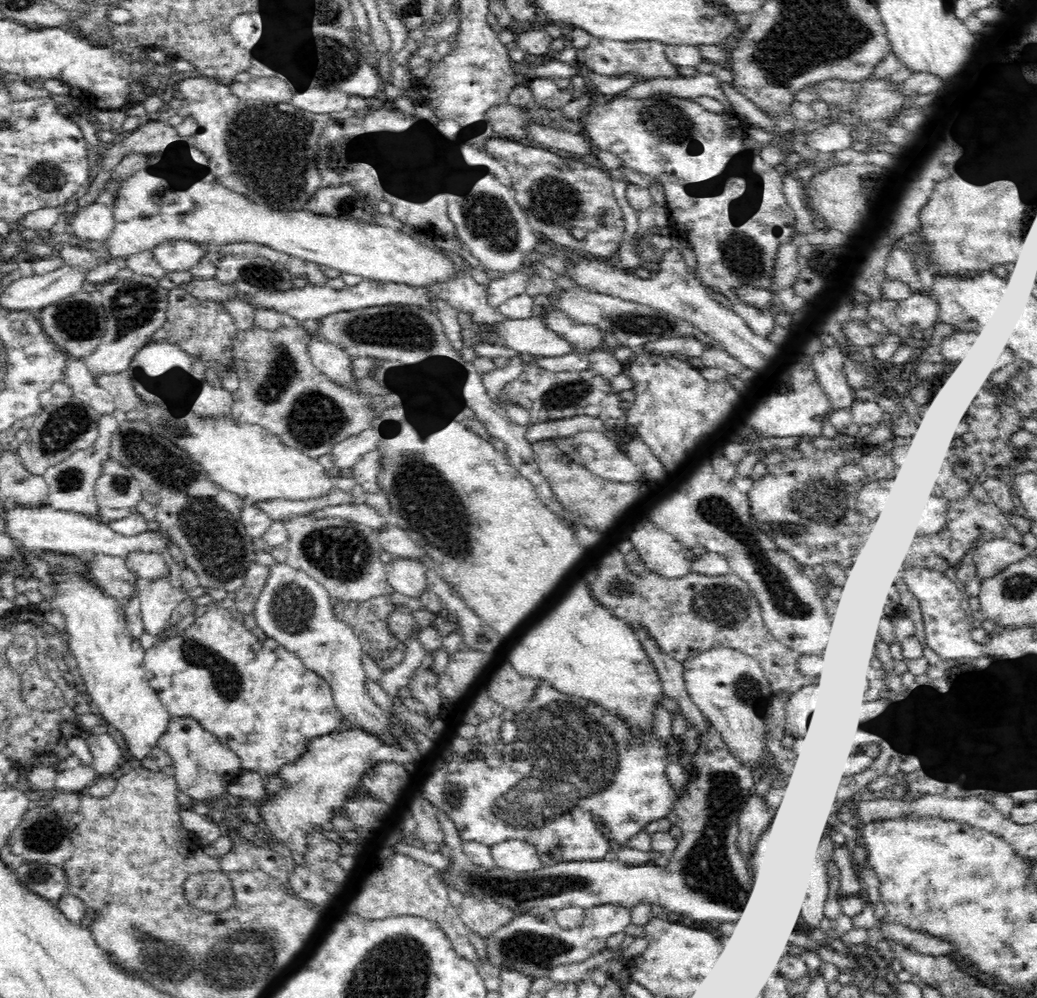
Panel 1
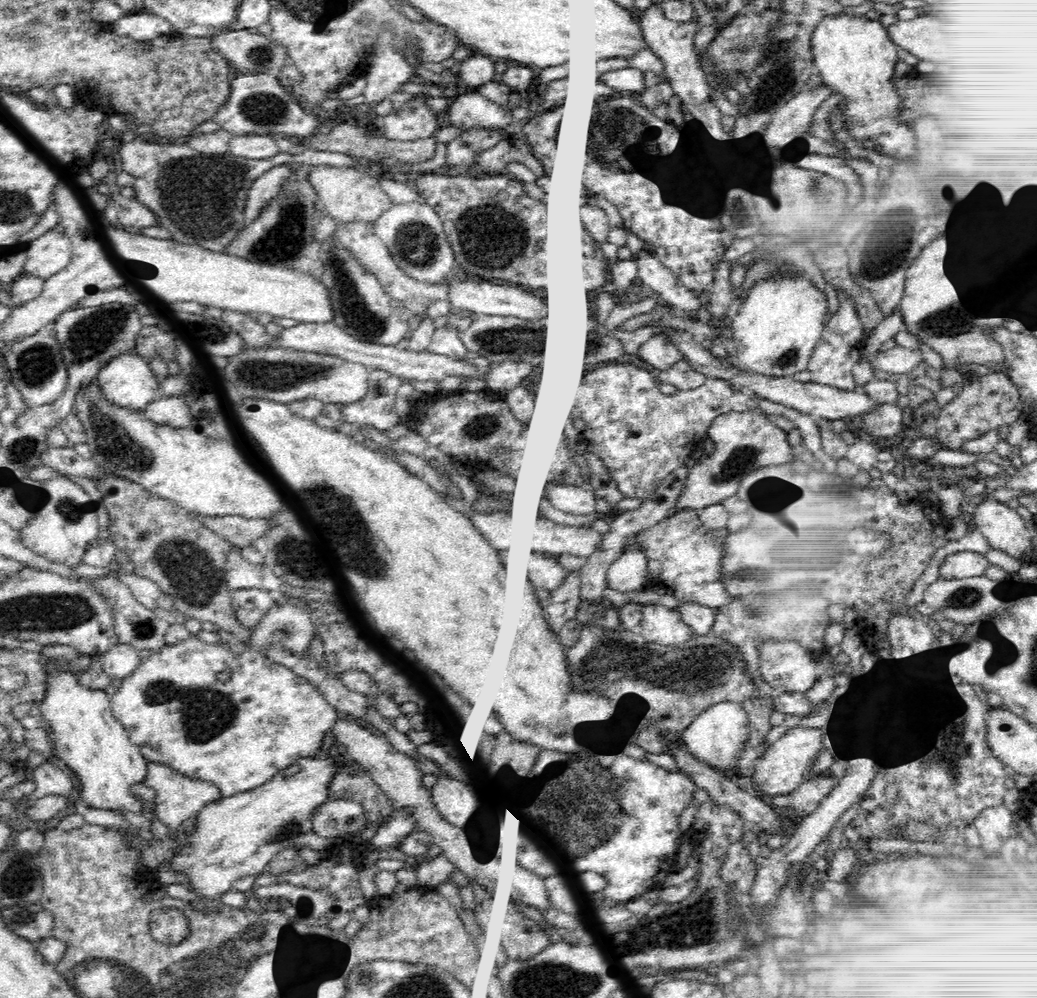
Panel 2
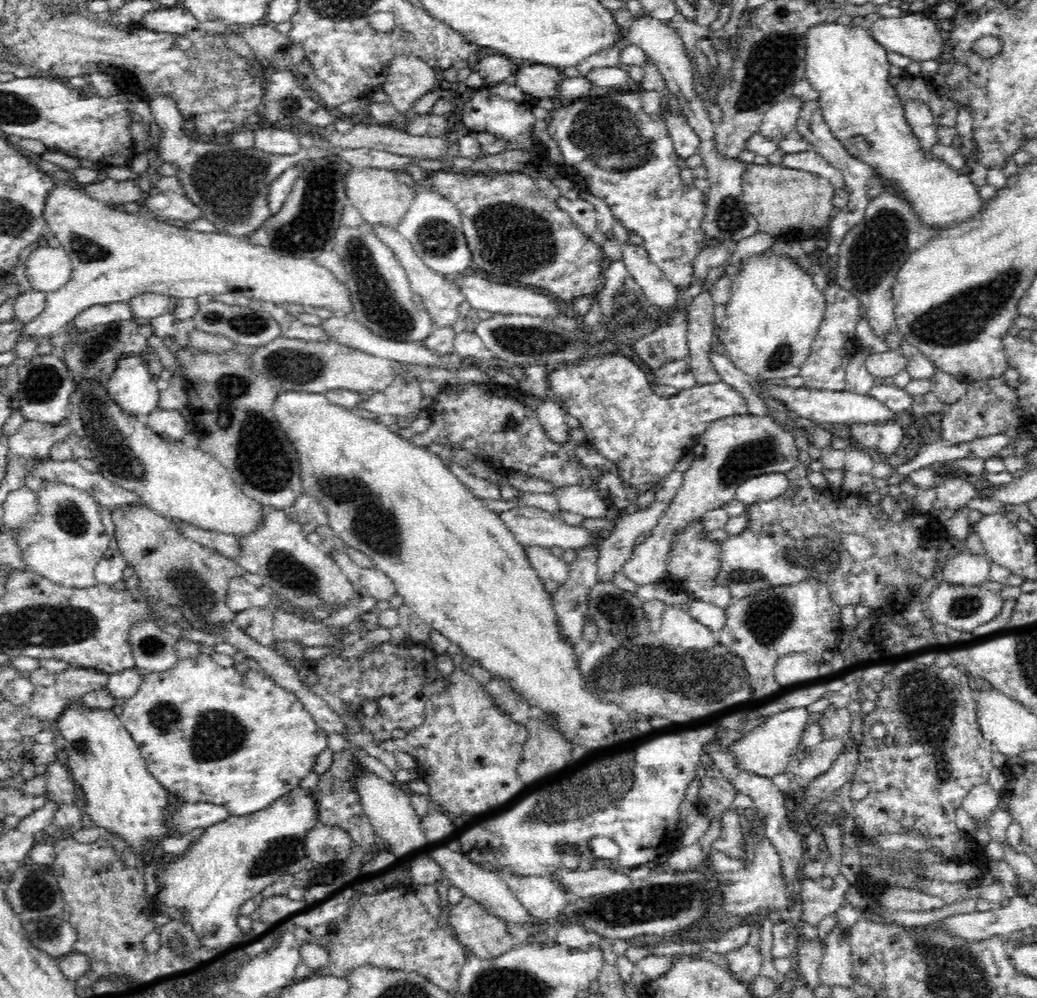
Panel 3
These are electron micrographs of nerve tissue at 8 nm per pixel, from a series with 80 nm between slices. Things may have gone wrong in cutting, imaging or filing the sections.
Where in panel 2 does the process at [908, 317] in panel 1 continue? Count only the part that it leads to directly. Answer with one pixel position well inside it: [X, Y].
[898, 360]

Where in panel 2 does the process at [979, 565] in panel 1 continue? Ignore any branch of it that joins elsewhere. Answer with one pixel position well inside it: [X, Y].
[963, 565]

